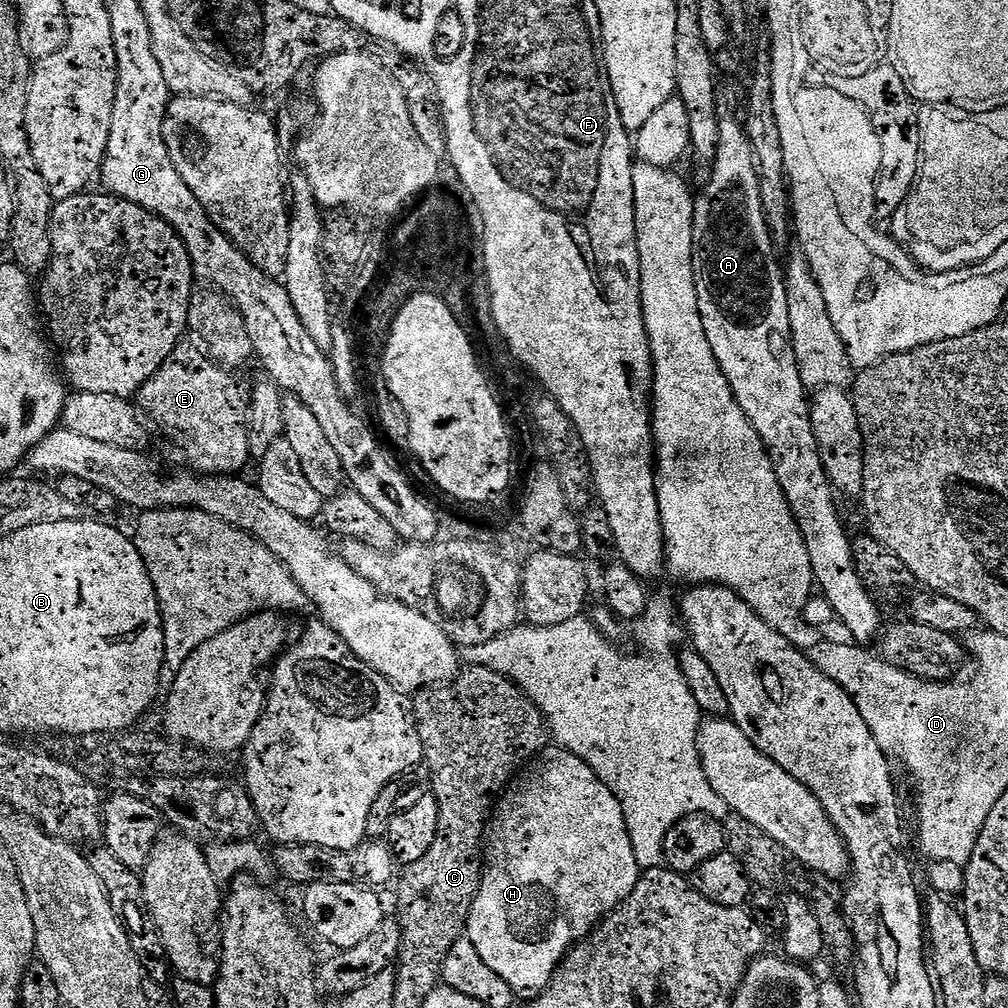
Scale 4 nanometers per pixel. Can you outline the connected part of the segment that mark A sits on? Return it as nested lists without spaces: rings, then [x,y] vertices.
[[[721,119],[717,154],[710,163],[710,169],[712,173],[709,174],[704,189],[695,197],[692,239],[694,282],[698,290],[698,310],[702,314],[702,330],[706,330],[706,342],[710,342],[714,358],[718,358],[718,366],[725,368],[726,382],[730,382],[738,406],[742,406],[746,418],[768,449],[780,488],[786,494],[800,533],[804,535],[815,587],[829,600],[835,619],[844,623],[845,630],[853,636],[851,639],[860,646],[871,645],[872,636],[874,640],[882,632],[880,608],[876,605],[876,596],[864,584],[855,568],[852,540],[844,533],[844,524],[840,521],[840,512],[835,504],[838,496],[828,480],[818,442],[815,440],[811,426],[810,396],[799,377],[798,362],[792,345],[787,290],[784,285],[785,269],[782,260],[776,257],[778,245],[772,240],[770,226],[767,225],[756,157],[753,156],[745,125],[739,119]]]

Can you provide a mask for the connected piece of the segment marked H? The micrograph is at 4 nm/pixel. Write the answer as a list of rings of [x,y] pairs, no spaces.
[[[559,746],[545,747],[539,756],[529,760],[519,773],[512,777],[491,813],[486,829],[486,851],[482,857],[480,889],[468,915],[466,936],[481,954],[483,962],[486,962],[495,974],[504,978],[516,994],[522,994],[522,992],[539,994],[548,987],[553,974],[560,966],[560,961],[567,956],[568,949],[577,940],[584,939],[608,913],[615,910],[632,893],[641,875],[642,870],[634,858],[634,846],[630,842],[620,799],[608,789],[606,782],[602,782],[602,778],[598,778],[598,774],[594,774],[594,770],[590,770],[590,766],[586,766],[586,762],[582,762],[582,758]]]

